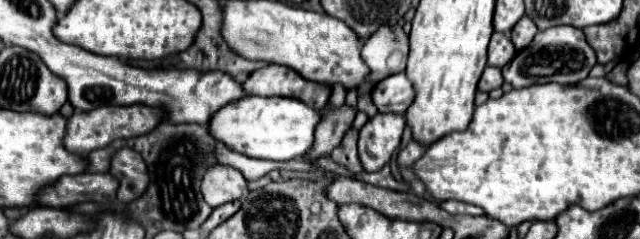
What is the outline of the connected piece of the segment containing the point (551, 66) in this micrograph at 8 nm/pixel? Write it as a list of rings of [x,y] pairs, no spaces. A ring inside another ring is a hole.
[[[560,25],[554,29],[538,31],[534,41],[526,49],[518,51],[516,57],[510,61],[510,65],[502,67],[502,75],[504,75],[504,81],[508,81],[512,87],[530,87],[534,85],[536,79],[574,85],[584,81],[594,65],[596,65],[596,55],[592,47],[586,43],[582,29]]]

